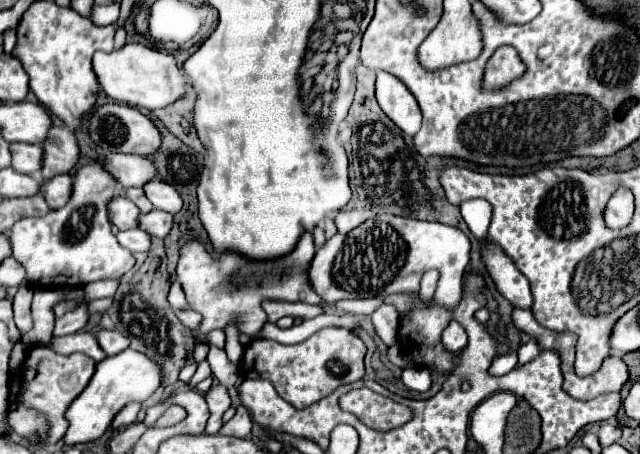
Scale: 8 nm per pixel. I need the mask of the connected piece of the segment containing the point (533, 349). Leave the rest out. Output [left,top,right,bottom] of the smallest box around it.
[517,339,540,366]

